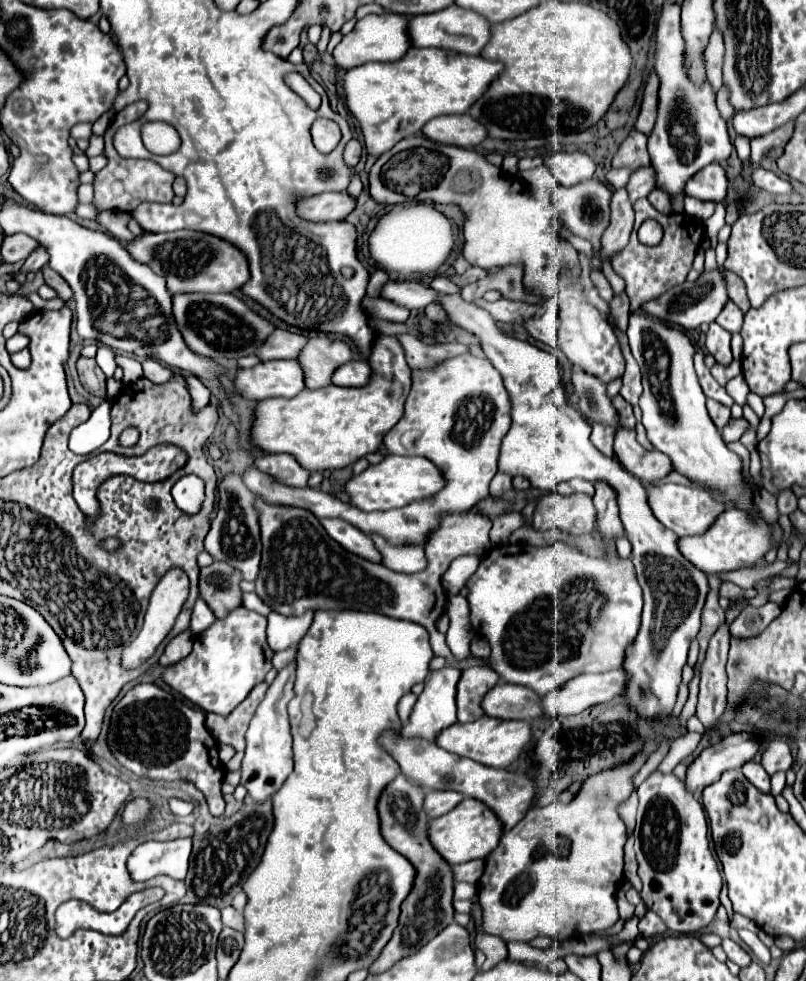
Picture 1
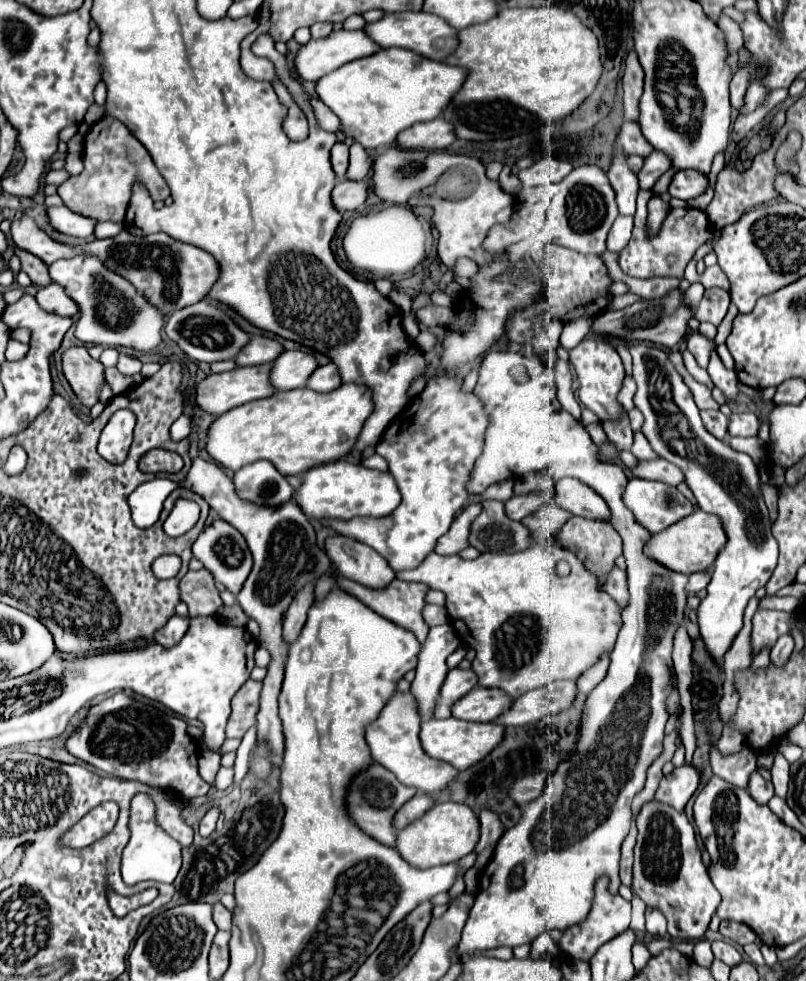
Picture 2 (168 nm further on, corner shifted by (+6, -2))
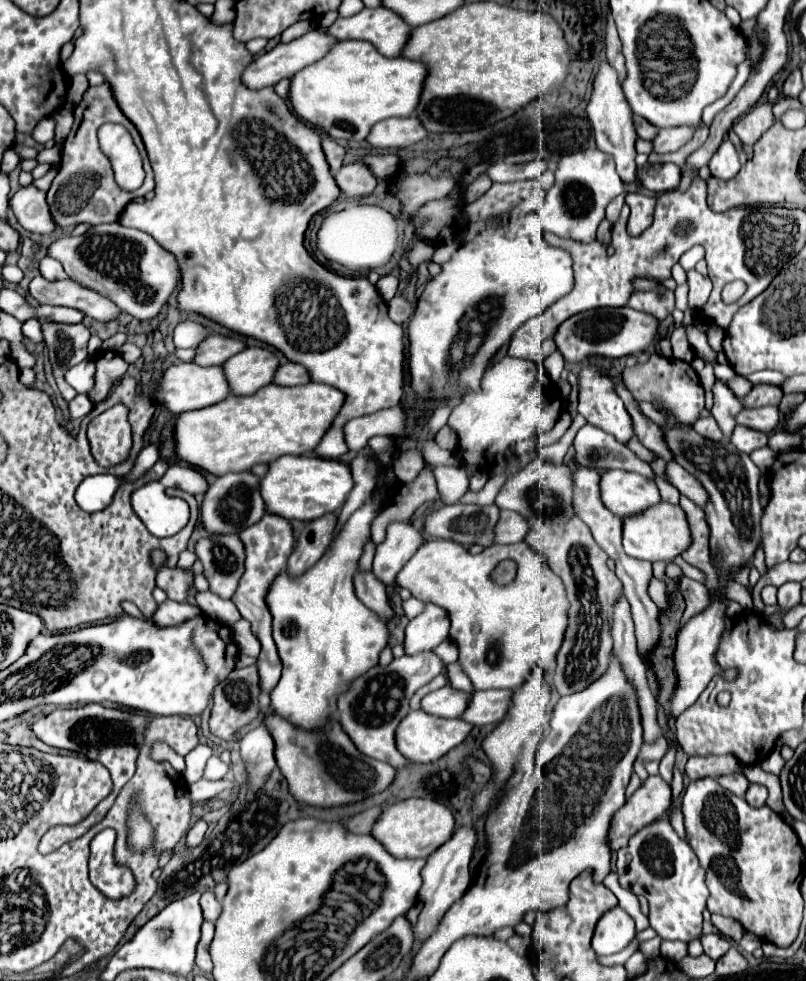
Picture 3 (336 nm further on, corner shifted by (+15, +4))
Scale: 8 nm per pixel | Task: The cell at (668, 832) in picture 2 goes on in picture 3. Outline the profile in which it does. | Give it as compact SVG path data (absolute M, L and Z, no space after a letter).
M654 820L640 828L628 842L618 850L616 872L620 886L632 894L642 894L650 902L650 926L664 940L690 942L702 934L702 912L710 896L704 884L704 868L698 864L694 850L684 842L670 820Z

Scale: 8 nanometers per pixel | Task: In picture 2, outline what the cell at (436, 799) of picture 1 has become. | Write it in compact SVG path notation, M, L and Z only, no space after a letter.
M415 794L409 802L405 802L405 806L401 806L401 810L397 810L397 814L393 816L393 826L395 830L403 830L407 824L411 824L413 820L417 820L421 814L425 814L425 810L429 810L429 806L433 806L431 796L427 794Z

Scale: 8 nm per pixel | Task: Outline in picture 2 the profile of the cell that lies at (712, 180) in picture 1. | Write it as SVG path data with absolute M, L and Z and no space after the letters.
M679 170L669 184L669 194L673 198L691 200L691 198L697 198L699 194L703 194L707 184L709 184L709 180L701 172L697 172L697 170Z

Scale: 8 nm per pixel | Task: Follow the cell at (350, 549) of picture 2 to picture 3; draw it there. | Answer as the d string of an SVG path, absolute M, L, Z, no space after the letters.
M362 568L356 570L356 574L354 574L356 596L364 602L364 606L374 610L380 618L390 620L394 612L390 608L390 602L388 602L388 596L386 596L384 588L386 586L380 580L376 580L372 570L368 570L368 572L362 572Z

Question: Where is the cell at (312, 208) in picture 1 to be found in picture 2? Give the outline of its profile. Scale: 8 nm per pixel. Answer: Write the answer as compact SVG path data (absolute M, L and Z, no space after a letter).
M343 180L333 190L333 204L339 212L357 210L367 200L367 184L363 180Z

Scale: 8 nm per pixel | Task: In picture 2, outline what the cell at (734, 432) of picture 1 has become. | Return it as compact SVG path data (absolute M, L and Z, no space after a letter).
M753 412L729 416L729 434L731 436L757 436L759 426L761 426L761 422Z

